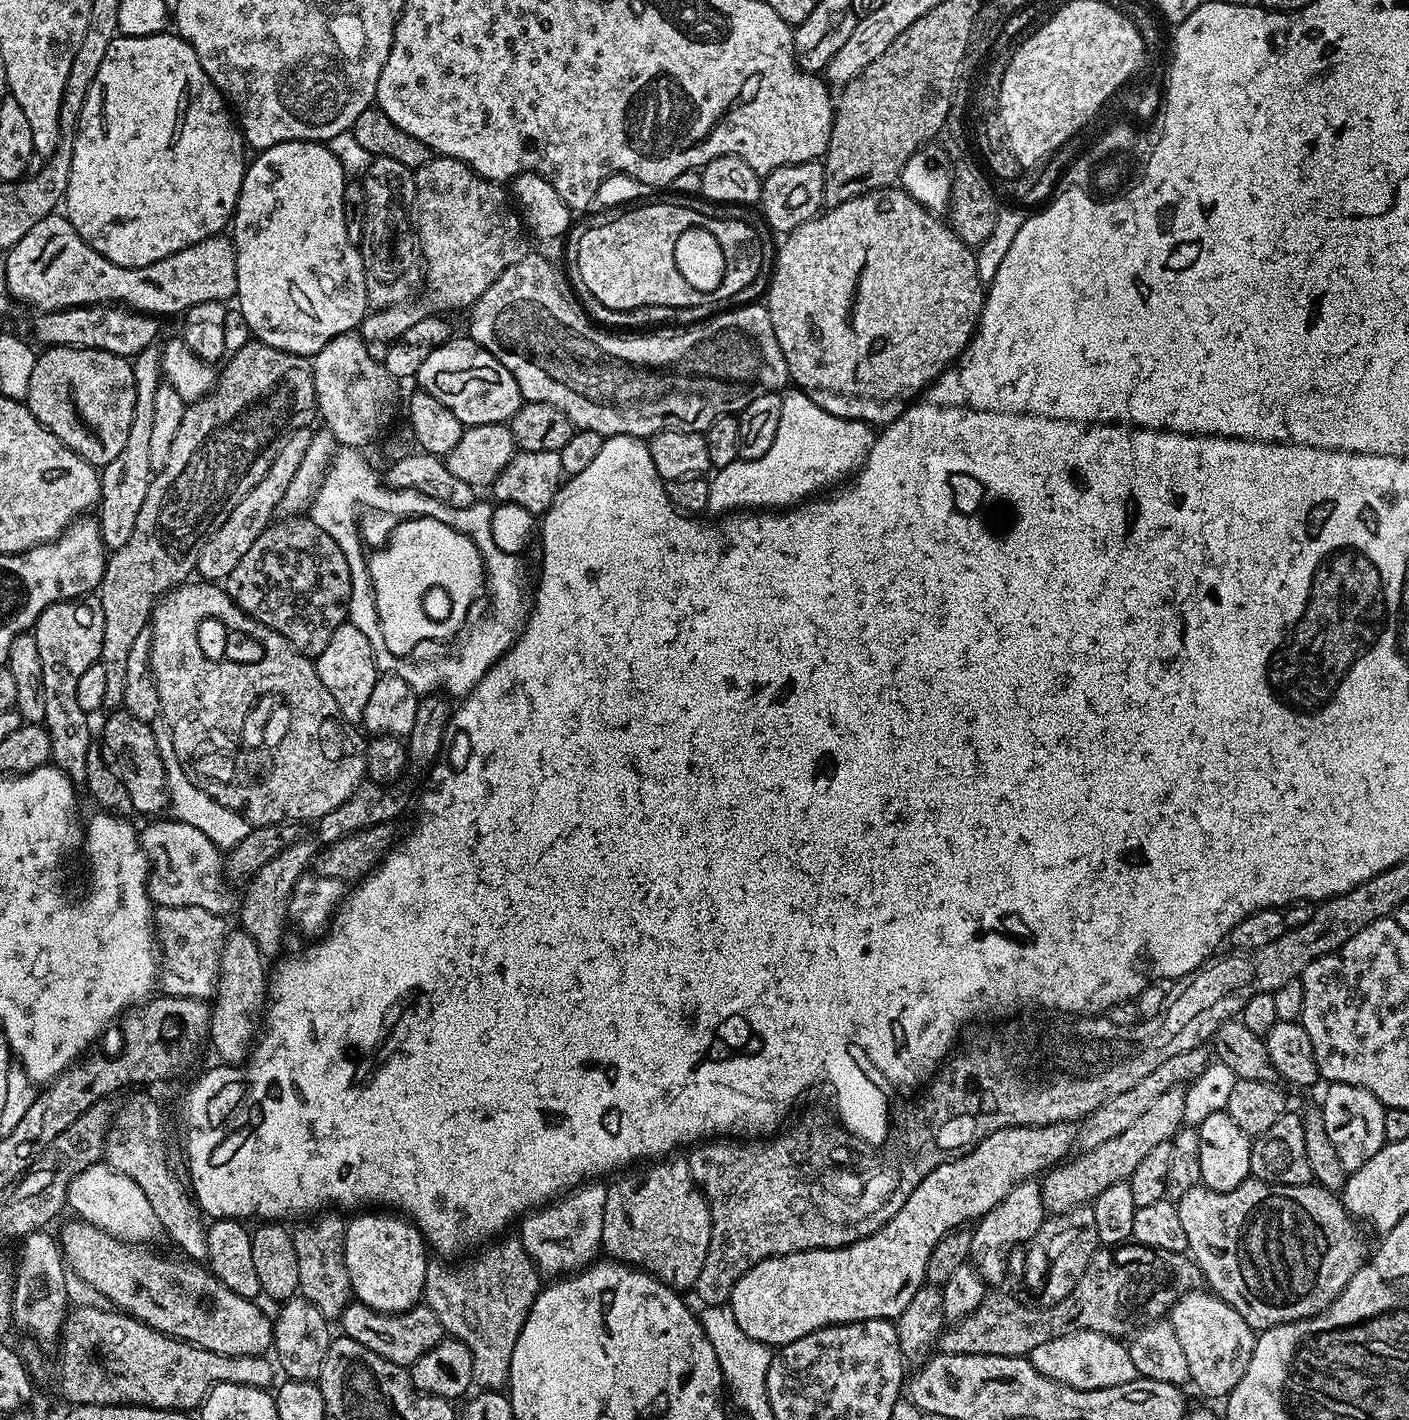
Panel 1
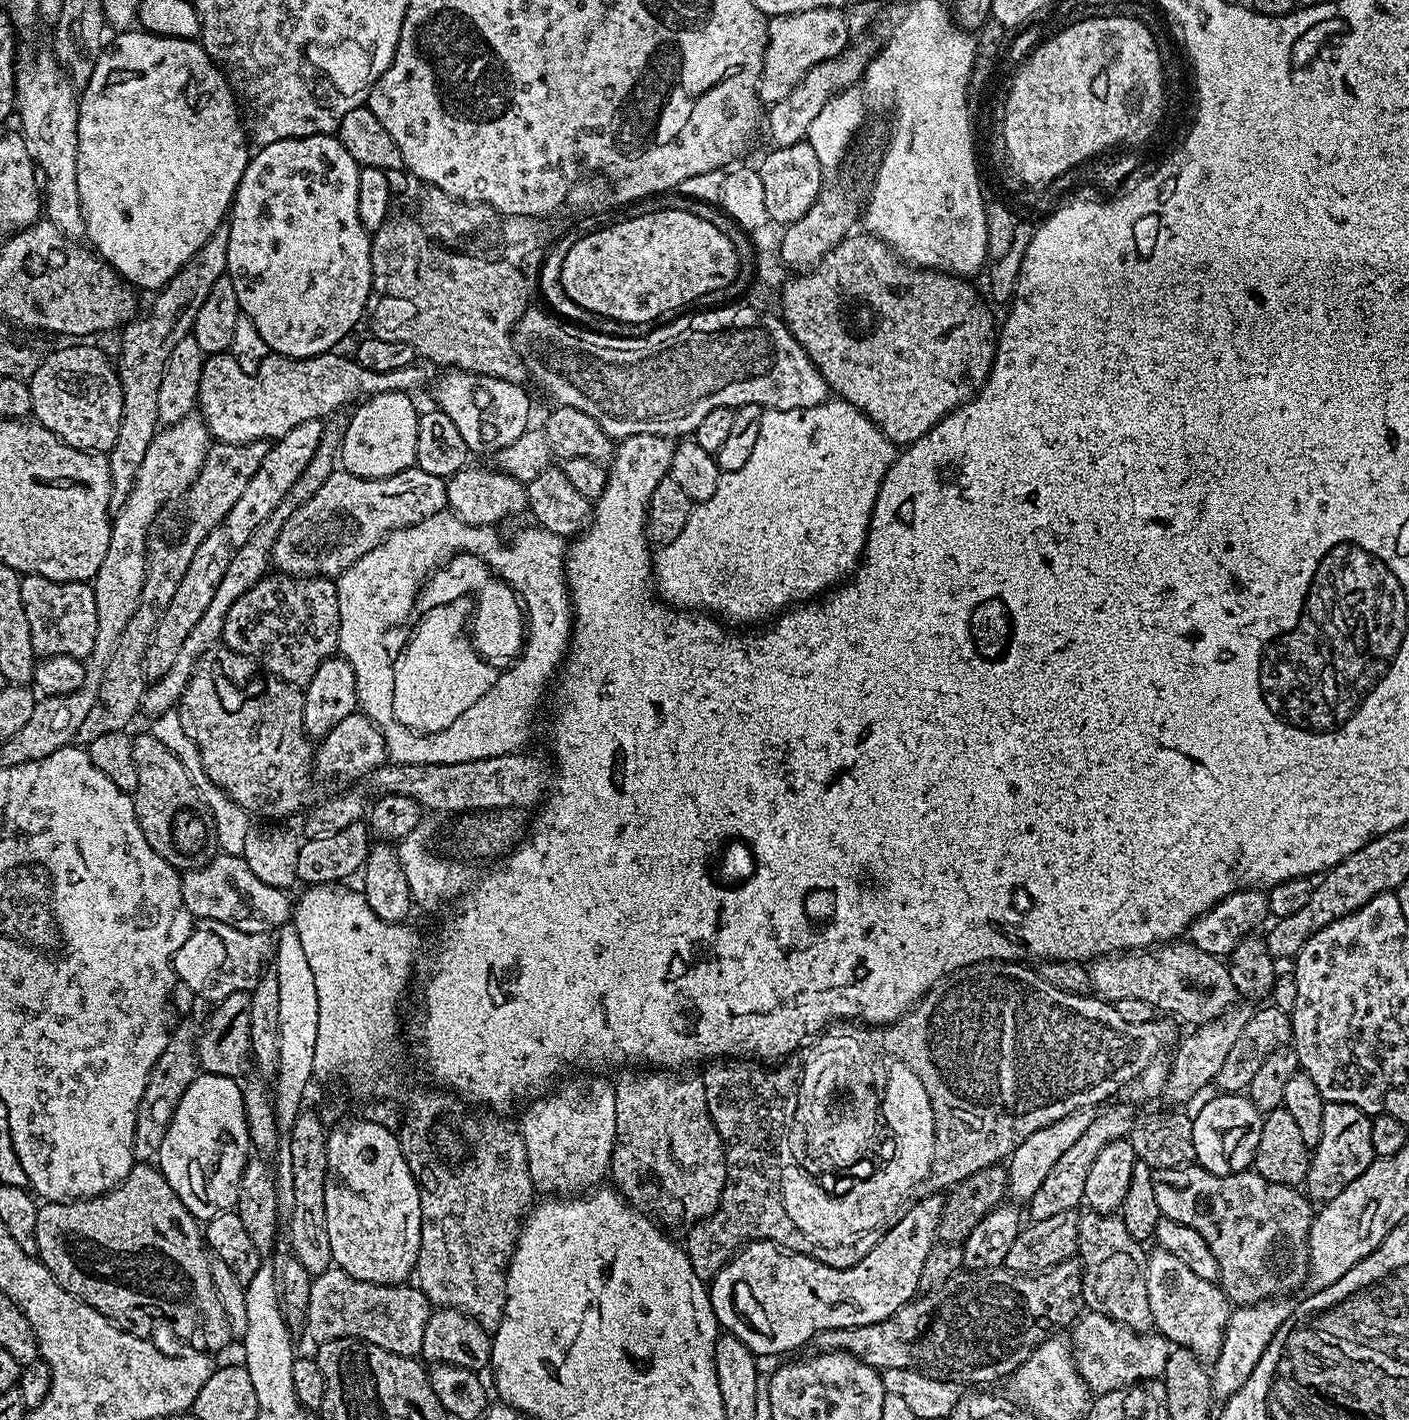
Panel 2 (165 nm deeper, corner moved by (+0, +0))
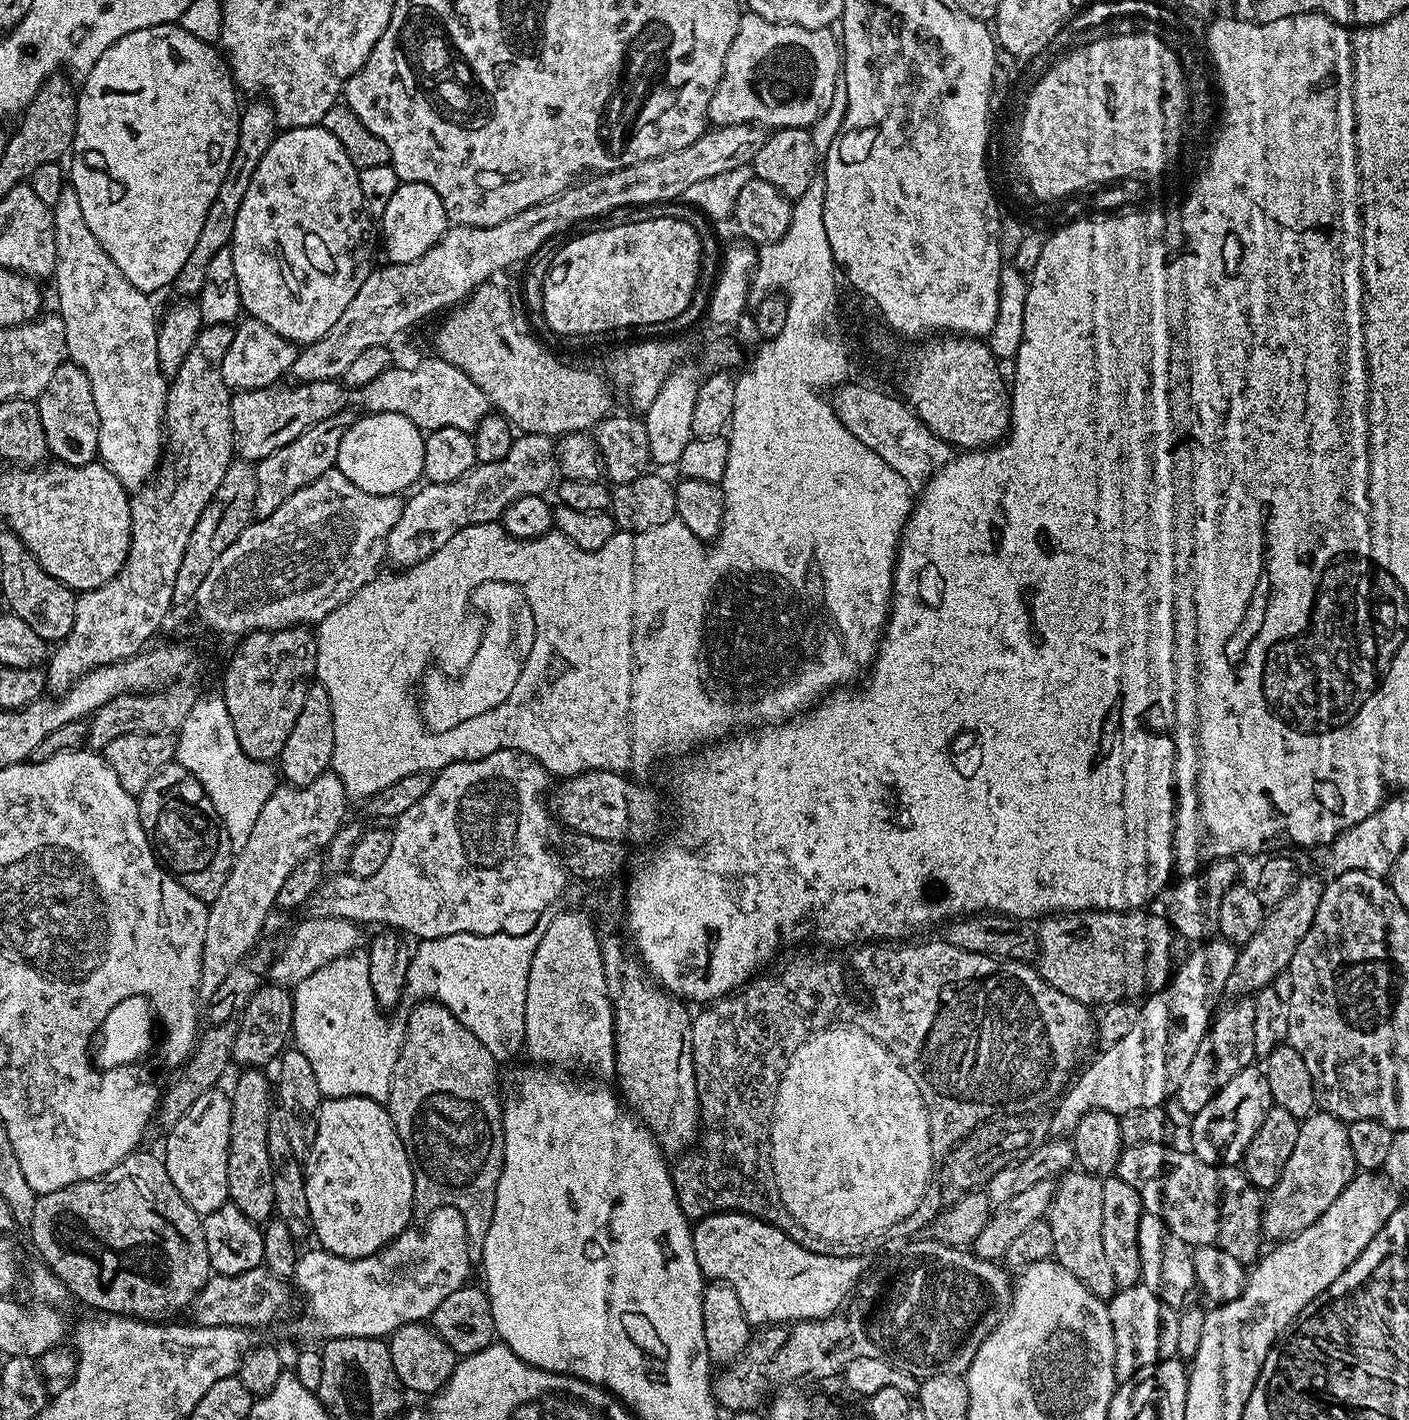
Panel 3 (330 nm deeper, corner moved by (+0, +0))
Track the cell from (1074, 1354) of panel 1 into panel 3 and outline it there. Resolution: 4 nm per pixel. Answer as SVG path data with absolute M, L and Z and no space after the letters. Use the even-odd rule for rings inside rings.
M1141 1282L1133 1288L1122 1288L1111 1300L1107 1301L1110 1326L1114 1332L1116 1347L1116 1378L1123 1382L1129 1380L1140 1368L1156 1364L1161 1358L1176 1356L1178 1346L1177 1309L1162 1301Z

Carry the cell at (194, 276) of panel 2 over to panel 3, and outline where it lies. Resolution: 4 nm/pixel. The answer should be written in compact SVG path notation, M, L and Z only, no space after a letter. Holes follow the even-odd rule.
M264 98L253 100L256 100L253 104L243 105L238 126L238 146L234 150L234 158L230 158L230 170L226 170L226 178L222 178L222 182L218 184L218 194L214 194L214 202L210 202L210 210L206 210L206 222L202 222L198 243L190 250L190 258L186 258L182 270L176 272L174 289L176 288L180 298L199 297L202 282L206 282L206 270L214 254L231 245L234 222L238 222L238 210L242 206L242 198L246 198L250 178L254 178L254 170L258 170L262 154L266 154L266 150L270 150L270 146L276 141L278 125L271 104Z

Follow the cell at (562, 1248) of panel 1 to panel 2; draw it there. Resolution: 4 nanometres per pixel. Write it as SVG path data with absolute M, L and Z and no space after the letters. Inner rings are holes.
M596 1076L593 1080L580 1080L577 1084L564 1084L557 1092L536 1100L524 1112L518 1123L524 1138L526 1158L533 1185L544 1194L580 1194L592 1190L601 1183L600 1176L607 1177L612 1166L612 1143L616 1111L616 1089L613 1081Z

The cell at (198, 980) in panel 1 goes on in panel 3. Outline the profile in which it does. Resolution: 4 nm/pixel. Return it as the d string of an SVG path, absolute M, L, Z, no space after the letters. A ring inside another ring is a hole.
M312 916L307 918L292 932L292 937L284 944L281 952L275 953L273 962L268 968L267 979L273 985L295 986L302 983L314 970L320 970L330 962L343 956L351 956L360 944L361 925L353 920L343 920L333 916Z

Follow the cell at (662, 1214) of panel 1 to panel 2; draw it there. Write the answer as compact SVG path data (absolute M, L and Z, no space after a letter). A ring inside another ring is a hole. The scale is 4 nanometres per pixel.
M672 1070L629 1072L632 1072L629 1076L615 1077L614 1080L616 1121L612 1143L611 1183L633 1208L665 1225L691 1226L712 1216L716 1213L722 1190L726 1186L728 1167L724 1143L706 1106L703 1079L699 1075L680 1076L684 1074L677 1074Z

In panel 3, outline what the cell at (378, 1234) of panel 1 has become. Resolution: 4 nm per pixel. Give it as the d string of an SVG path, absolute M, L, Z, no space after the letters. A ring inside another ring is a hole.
M361 1096L325 1099L318 1110L318 1134L303 1165L312 1230L315 1239L320 1239L319 1247L323 1251L361 1260L385 1248L413 1223L414 1178L410 1158L402 1146L402 1138L398 1138L398 1130L387 1107L381 1101Z

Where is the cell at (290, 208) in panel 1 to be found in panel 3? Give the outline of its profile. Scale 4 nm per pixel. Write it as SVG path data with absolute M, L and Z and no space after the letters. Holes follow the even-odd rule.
M324 127L314 128L290 128L281 131L276 141L262 154L262 162L258 162L258 170L254 170L254 178L250 178L250 186L246 189L246 198L242 198L242 206L238 210L238 222L234 222L234 234L232 235L231 249L234 258L234 274L238 278L238 294L240 295L240 307L251 319L262 322L274 330L274 334L282 334L289 342L297 346L307 346L318 342L328 333L330 326L342 318L342 310L350 306L350 301L358 290L362 290L362 282L374 270L372 255L378 252L378 244L372 241L372 228L374 232L374 220L364 209L362 202L362 189L358 187L358 169L350 162L346 150L334 134L330 134Z

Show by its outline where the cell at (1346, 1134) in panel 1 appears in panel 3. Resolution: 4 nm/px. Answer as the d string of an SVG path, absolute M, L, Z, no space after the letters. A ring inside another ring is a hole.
M1323 1110L1313 1111L1311 1116L1300 1120L1298 1142L1294 1142L1294 1151L1286 1162L1286 1170L1282 1170L1282 1178L1267 1193L1264 1202L1264 1219L1262 1232L1272 1242L1288 1239L1310 1226L1310 1222L1318 1222L1330 1202L1346 1190L1358 1169L1354 1162L1354 1154L1350 1154L1350 1138L1345 1121Z

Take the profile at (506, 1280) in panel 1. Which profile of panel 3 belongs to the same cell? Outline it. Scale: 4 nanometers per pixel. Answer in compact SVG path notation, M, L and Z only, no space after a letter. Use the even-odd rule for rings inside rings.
M427 998L413 1004L416 1005L408 1016L406 1039L401 1043L398 1062L394 1062L386 1107L410 1158L415 1207L424 1214L435 1208L458 1210L466 1222L469 1245L480 1250L494 1218L496 1187L504 1169L502 1088L496 1085L498 1061L446 1006Z

